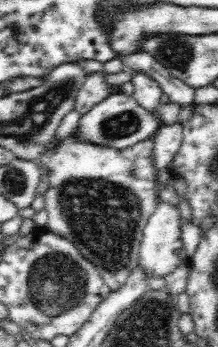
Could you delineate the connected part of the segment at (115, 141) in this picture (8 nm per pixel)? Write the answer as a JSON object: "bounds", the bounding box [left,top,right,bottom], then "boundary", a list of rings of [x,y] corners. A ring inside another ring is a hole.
{"bounds":[76,91,162,149],"boundary":[[[120,91],[101,101],[99,105],[80,117],[76,133],[81,133],[81,140],[93,144],[123,149],[132,147],[155,136],[155,133],[162,127],[160,117],[156,111],[151,112],[139,105],[139,102],[130,95],[124,95]]]}

